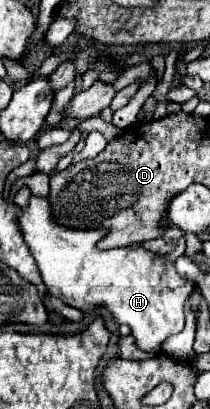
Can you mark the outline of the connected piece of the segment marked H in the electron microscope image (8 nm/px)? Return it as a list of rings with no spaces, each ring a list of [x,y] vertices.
[[[31,196],[29,208],[21,212],[19,226],[23,238],[39,266],[43,284],[49,294],[79,310],[107,306],[115,322],[131,328],[137,348],[159,352],[163,342],[183,330],[183,304],[193,290],[193,282],[177,274],[175,266],[165,262],[141,246],[125,246],[115,250],[97,250],[101,230],[73,230],[57,226],[51,220],[47,198]]]

